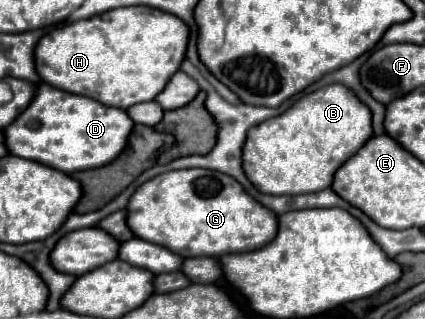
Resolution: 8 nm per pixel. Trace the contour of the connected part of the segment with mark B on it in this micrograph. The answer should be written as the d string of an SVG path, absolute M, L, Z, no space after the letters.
M331 84L299 98L287 112L247 130L243 172L263 194L297 196L331 186L335 170L371 138L369 110L343 84Z

